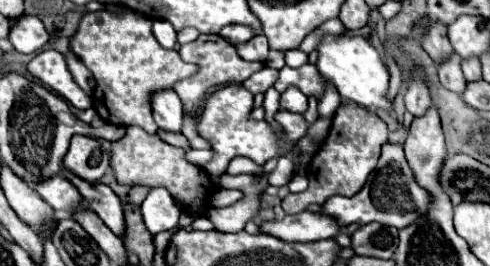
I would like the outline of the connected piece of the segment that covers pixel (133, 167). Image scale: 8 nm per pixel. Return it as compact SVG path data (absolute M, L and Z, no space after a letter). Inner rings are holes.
M128 127L126 135L112 143L110 167L120 185L146 185L146 187L164 187L178 201L178 205L190 215L202 215L210 209L210 197L216 193L216 185L210 181L210 175L190 163L184 157L182 149L176 149L162 141L158 135L148 135L140 127Z

